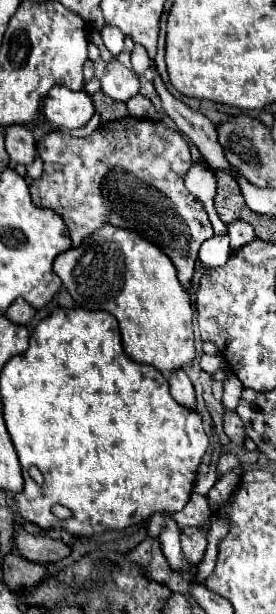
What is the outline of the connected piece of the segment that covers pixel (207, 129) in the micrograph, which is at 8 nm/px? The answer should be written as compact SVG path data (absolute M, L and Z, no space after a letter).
M155 73L153 85L155 85L155 89L157 89L157 93L159 93L161 101L163 101L165 113L175 121L177 129L197 145L197 149L201 151L201 155L203 155L203 159L209 163L209 167L211 167L213 171L221 169L221 171L227 171L227 173L229 173L229 161L225 159L225 155L223 155L223 151L221 151L221 145L219 145L219 141L217 141L215 125L213 125L205 115L201 115L201 113L189 109L183 101L175 99L175 97L167 91L167 87L165 87L165 83L161 81L159 73Z

